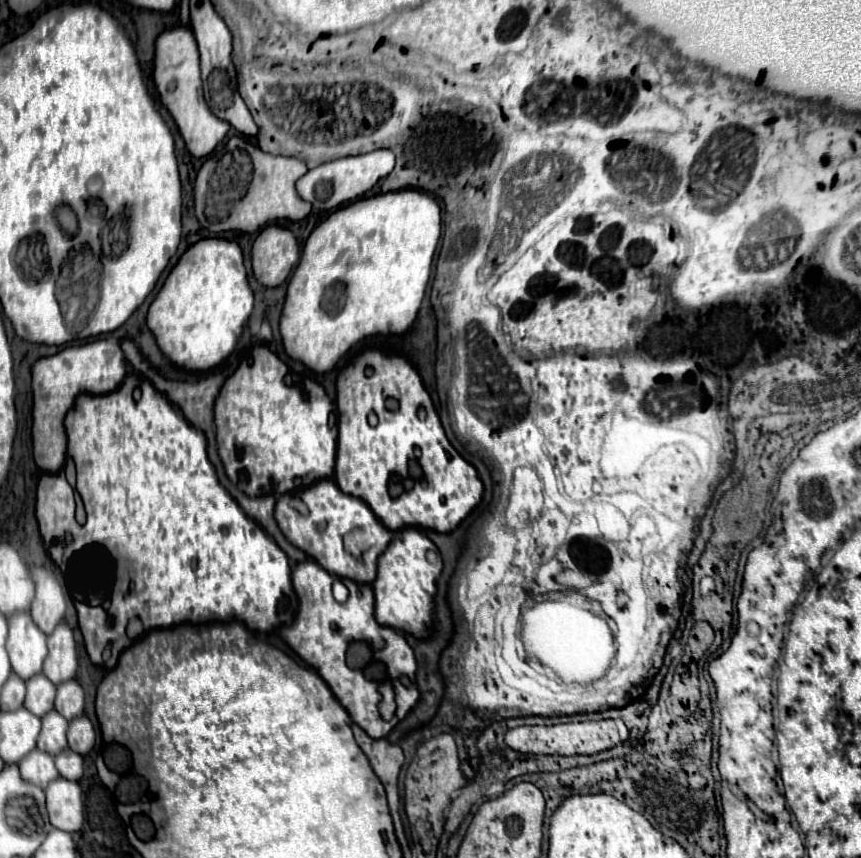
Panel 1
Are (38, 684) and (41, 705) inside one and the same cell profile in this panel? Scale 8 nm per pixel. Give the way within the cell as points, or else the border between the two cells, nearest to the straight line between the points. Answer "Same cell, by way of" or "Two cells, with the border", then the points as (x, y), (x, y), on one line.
Same cell, by way of (45, 693)

